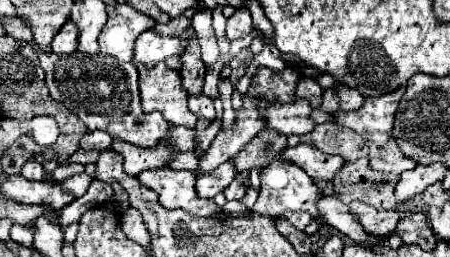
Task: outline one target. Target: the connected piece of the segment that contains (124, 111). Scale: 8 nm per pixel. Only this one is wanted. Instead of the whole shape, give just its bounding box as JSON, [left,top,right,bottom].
[35,47,171,149]

